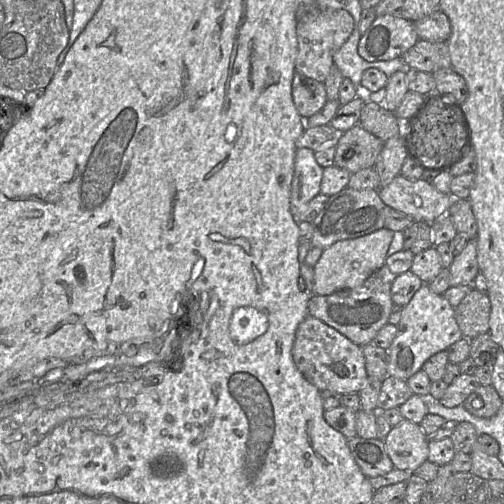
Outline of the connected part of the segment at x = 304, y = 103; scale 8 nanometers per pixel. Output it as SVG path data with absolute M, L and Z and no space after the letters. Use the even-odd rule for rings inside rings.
M294 72L291 92L293 103L304 120L318 112L327 101L324 83L298 72Z

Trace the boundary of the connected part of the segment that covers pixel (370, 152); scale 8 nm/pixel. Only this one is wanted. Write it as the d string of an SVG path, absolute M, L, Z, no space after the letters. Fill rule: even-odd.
M359 124L355 125L337 135L334 165L350 174L373 167L383 143Z

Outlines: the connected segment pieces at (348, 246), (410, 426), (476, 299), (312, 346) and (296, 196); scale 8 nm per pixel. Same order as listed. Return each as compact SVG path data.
M381 228L370 234L335 242L322 250L322 254L313 267L313 295L330 295L338 291L352 289L364 281L376 270L383 267L394 231Z
M410 420L392 427L383 442L396 469L413 473L428 459L429 437Z
M471 288L454 308L455 319L463 337L473 339L488 332L490 312L488 295Z
M310 315L305 317L296 330L292 357L298 370L320 391L329 390L340 395L359 393L368 383L361 347Z
M296 148L290 191L290 212L296 219L308 202L320 193L322 174L323 168L316 162L314 151Z

